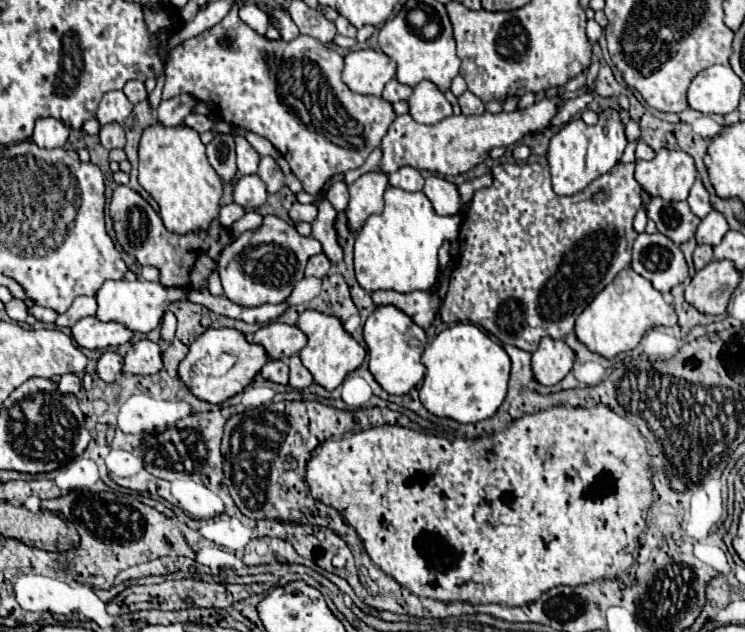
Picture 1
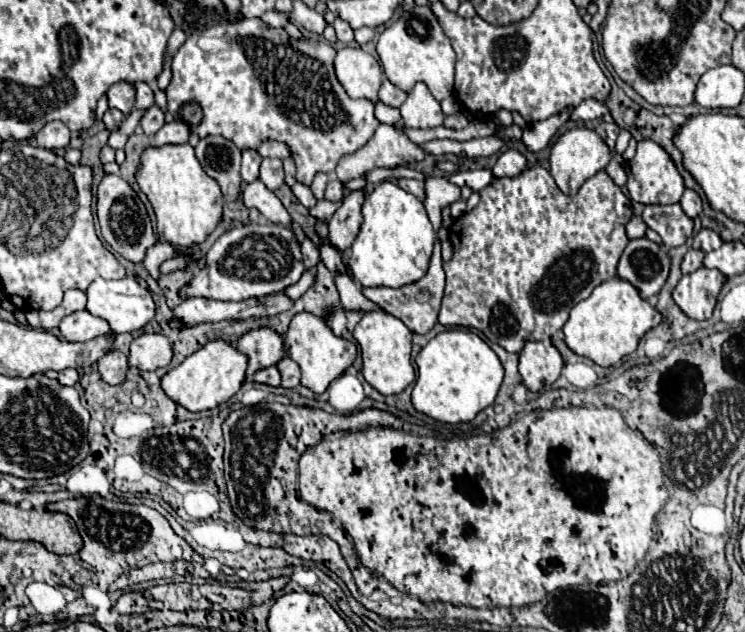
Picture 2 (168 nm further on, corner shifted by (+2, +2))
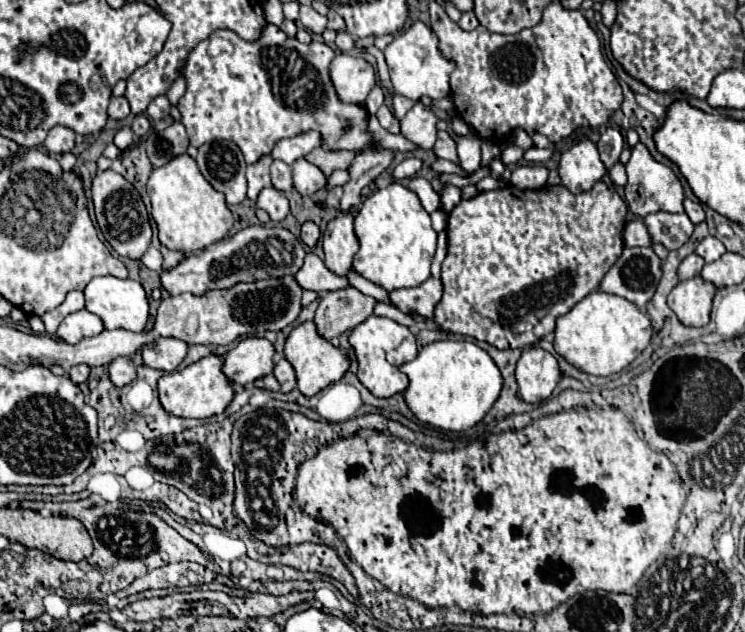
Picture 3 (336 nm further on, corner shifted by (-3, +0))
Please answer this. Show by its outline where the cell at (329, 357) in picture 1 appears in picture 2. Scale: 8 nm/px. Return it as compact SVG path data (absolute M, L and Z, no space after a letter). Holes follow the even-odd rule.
M301 312L293 316L283 344L289 350L289 358L295 360L301 368L301 384L313 390L315 394L323 394L329 382L341 376L357 356L357 348L353 342L335 336L323 318L311 316L309 312Z

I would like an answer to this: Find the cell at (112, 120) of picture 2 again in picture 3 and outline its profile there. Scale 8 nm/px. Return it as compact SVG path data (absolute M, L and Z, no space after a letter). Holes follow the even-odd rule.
M124 96L110 100L108 116L110 116L112 120L124 120L128 114L130 114L130 106L128 106L128 100L126 100Z

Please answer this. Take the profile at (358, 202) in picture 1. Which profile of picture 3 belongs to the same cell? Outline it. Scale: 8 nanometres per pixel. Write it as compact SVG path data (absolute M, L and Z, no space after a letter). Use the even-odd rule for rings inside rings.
M340 212L328 222L322 236L324 242L324 264L338 276L344 276L352 268L352 258L358 250L358 238L354 234L354 214Z

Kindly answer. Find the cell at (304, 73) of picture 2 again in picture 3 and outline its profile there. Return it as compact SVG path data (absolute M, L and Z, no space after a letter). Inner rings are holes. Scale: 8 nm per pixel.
M266 24L260 38L254 42L242 40L234 32L222 32L234 50L232 54L222 52L212 56L208 52L208 40L200 42L186 58L184 78L186 78L186 94L178 102L178 110L182 114L182 124L190 136L192 146L202 146L212 140L234 140L242 150L246 162L256 162L260 156L270 154L276 140L292 138L302 132L316 130L322 136L322 148L330 152L338 150L362 150L372 134L368 132L368 112L360 104L344 104L330 80L330 62L334 60L334 50L324 42L300 44L296 38L286 36L278 26Z

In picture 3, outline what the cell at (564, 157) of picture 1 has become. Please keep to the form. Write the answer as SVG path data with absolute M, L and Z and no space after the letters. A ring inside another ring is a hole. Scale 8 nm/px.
M582 140L560 156L558 174L572 194L580 194L590 190L606 174L606 166L598 156L596 144Z

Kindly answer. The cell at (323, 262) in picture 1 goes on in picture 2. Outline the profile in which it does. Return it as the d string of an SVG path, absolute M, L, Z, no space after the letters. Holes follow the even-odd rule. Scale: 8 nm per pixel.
M305 238L305 240L303 240L303 244L301 244L301 252L303 252L305 268L307 268L307 270L315 268L315 264L319 262L319 250L317 250L317 246L311 242L311 238Z

